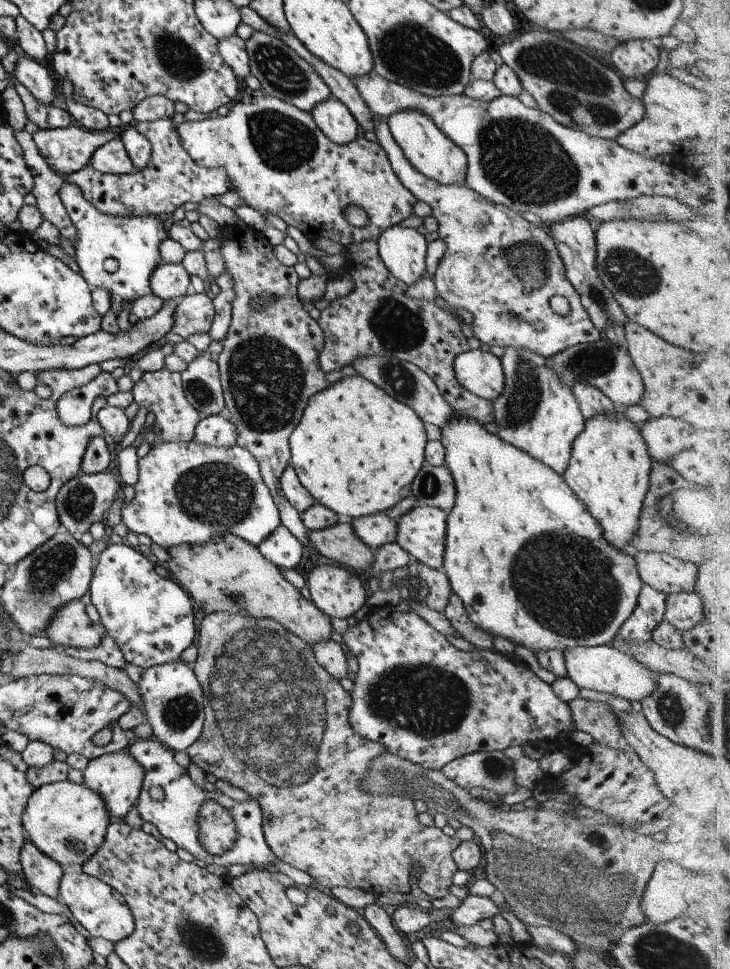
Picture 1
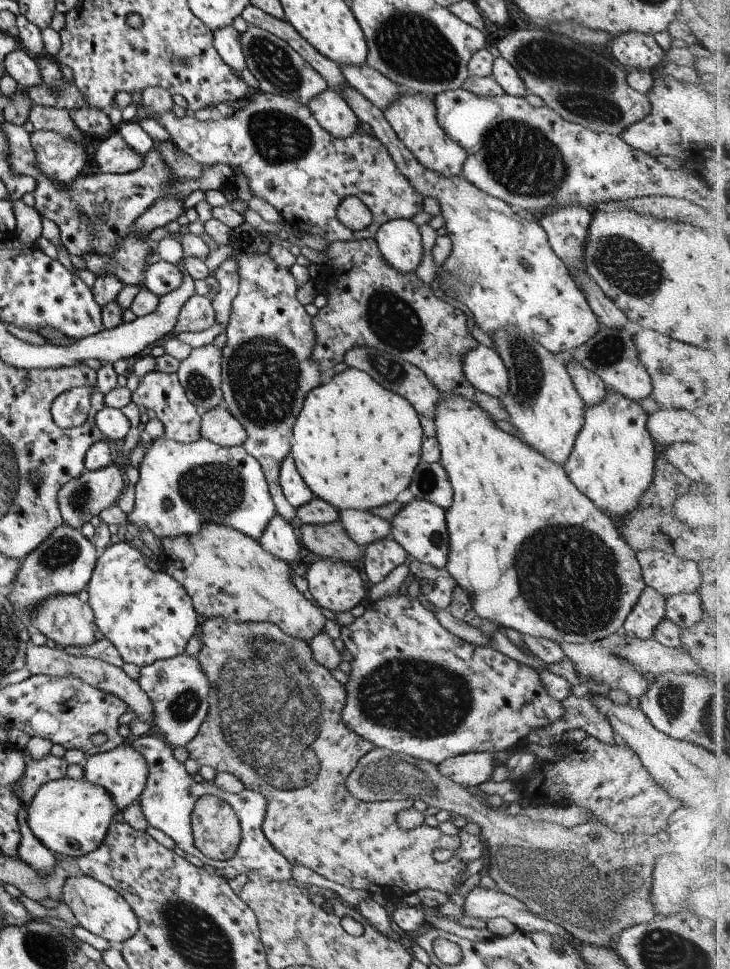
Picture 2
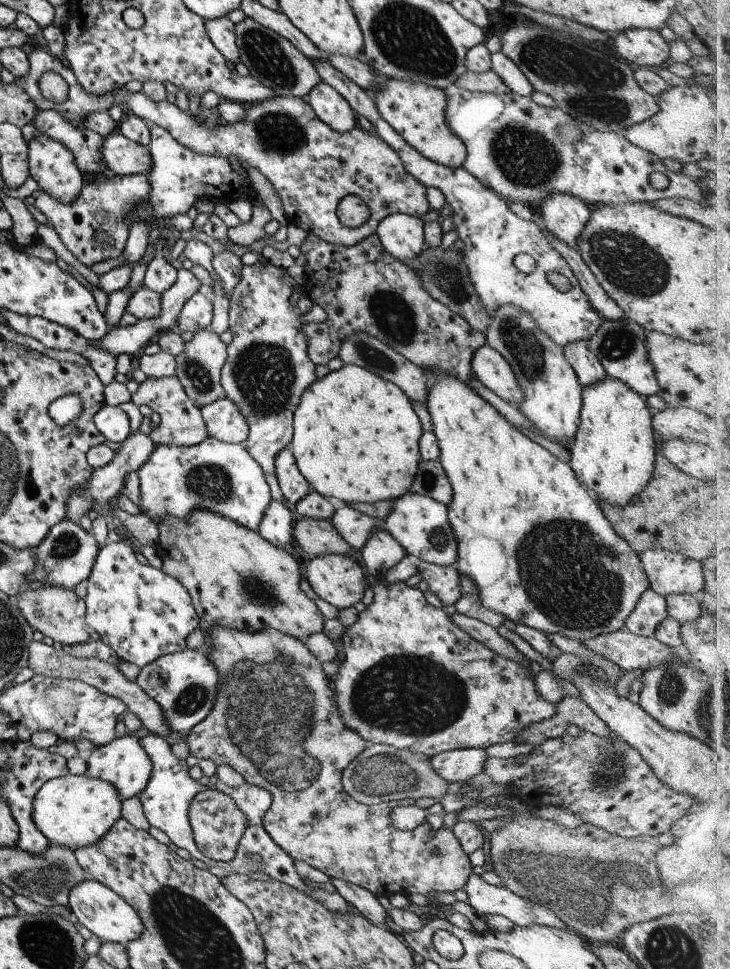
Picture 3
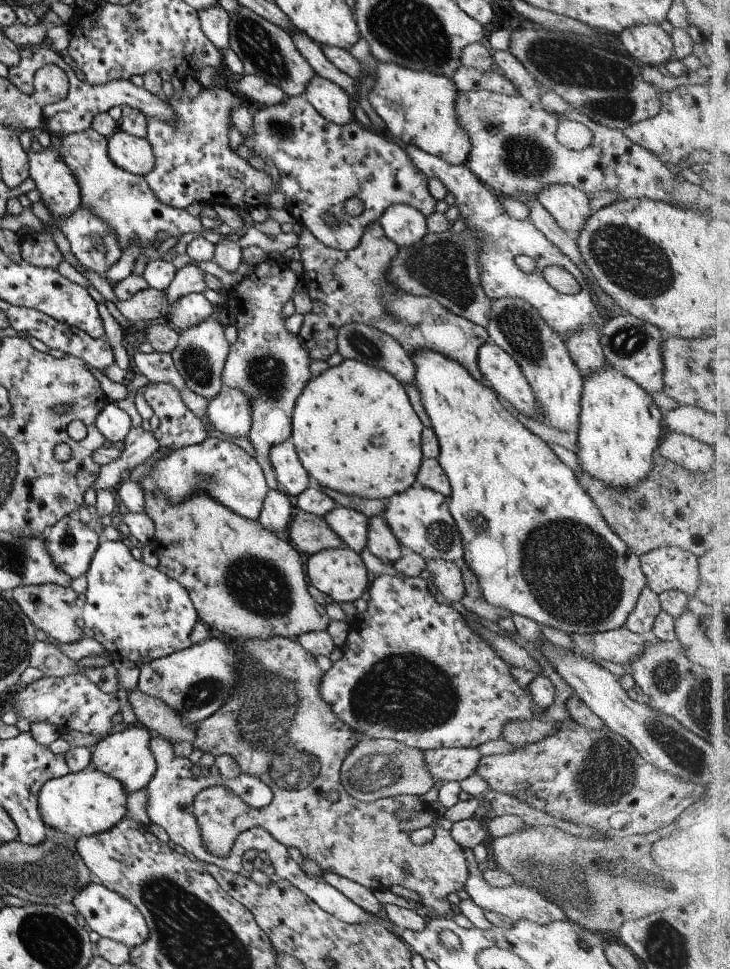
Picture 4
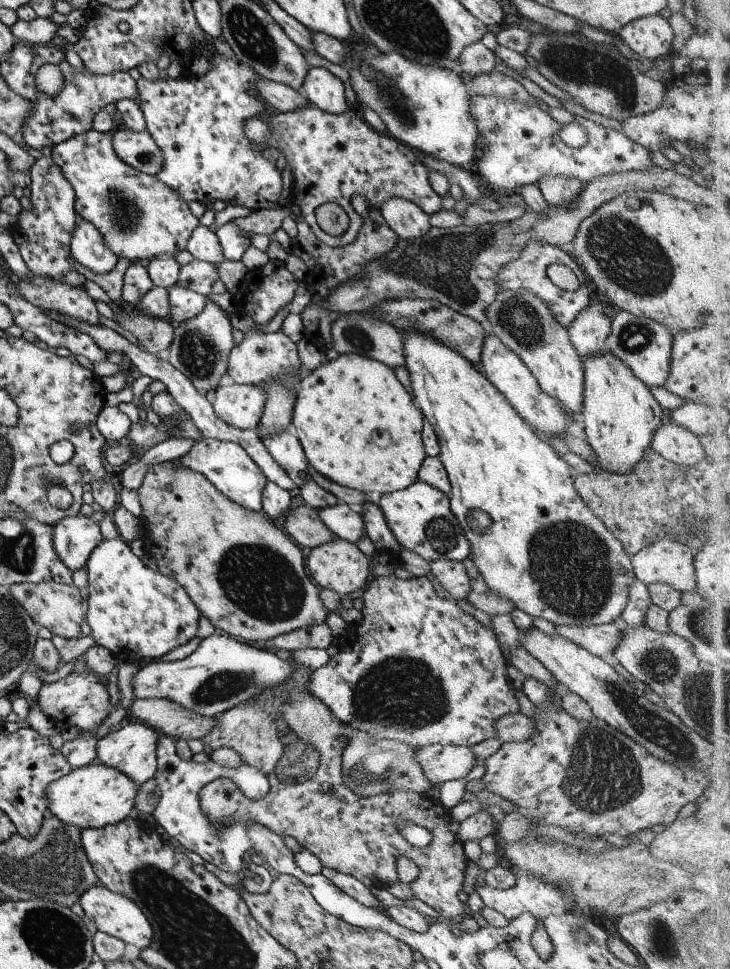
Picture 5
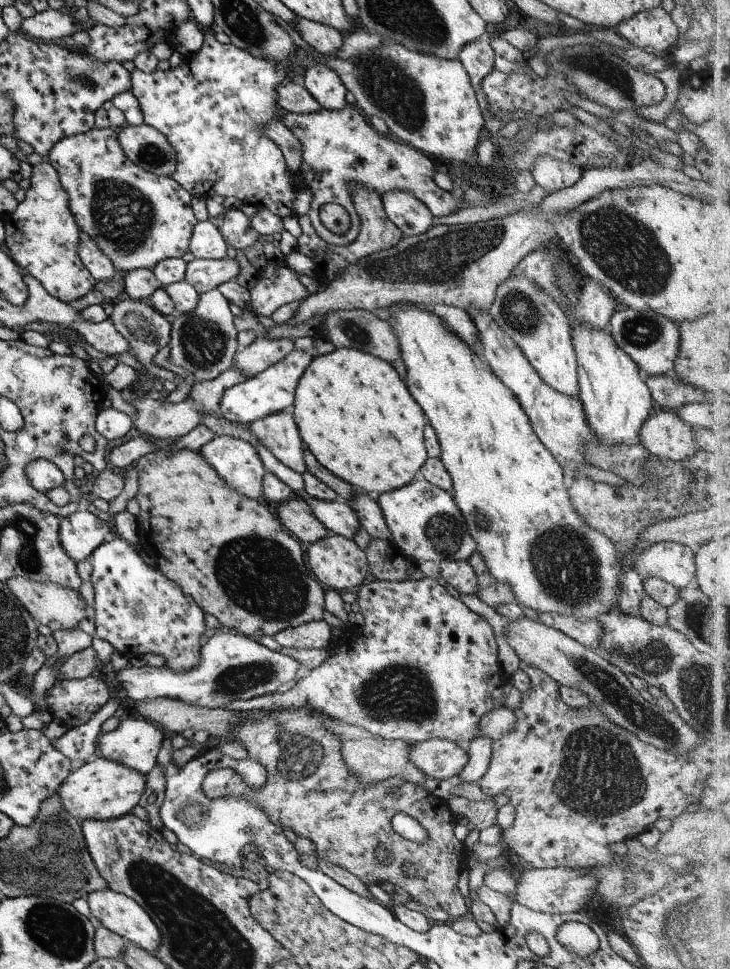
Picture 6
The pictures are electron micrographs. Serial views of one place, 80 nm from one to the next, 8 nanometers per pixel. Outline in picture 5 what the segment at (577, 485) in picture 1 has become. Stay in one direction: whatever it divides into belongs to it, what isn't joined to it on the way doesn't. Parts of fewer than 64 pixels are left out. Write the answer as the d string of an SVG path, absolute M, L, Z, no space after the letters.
M609 351L583 357L582 377L582 403L578 418L583 421L583 436L599 465L593 469L632 477L636 462L648 450L650 438L660 425L662 408L649 388Z

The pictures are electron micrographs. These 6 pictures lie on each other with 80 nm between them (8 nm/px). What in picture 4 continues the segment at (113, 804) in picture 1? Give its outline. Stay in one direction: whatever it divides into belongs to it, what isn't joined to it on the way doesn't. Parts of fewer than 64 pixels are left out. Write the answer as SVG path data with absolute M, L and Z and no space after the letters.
M128 725L127 728L113 734L108 734L91 748L90 762L95 769L116 778L125 789L126 794L131 794L146 784L154 775L156 764L149 748L152 734L145 728Z

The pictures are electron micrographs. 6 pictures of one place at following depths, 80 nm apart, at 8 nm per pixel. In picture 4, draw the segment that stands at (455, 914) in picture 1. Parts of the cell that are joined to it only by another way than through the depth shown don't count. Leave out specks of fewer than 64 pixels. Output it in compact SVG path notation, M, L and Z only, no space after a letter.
M471 872L464 882L465 892L470 896L471 900L483 911L491 911L492 913L502 914L507 918L508 922L525 919L544 925L554 920L566 918L565 913L559 910L558 906L549 899L545 898L537 889L526 887L525 885L511 885L506 887L492 887L484 881L481 874Z

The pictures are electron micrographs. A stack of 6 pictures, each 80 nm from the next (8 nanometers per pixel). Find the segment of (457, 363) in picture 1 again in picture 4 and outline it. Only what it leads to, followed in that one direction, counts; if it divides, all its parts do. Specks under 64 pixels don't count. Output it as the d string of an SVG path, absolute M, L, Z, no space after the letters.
M493 341L482 344L476 357L481 376L496 397L518 414L539 420L536 398L513 358Z

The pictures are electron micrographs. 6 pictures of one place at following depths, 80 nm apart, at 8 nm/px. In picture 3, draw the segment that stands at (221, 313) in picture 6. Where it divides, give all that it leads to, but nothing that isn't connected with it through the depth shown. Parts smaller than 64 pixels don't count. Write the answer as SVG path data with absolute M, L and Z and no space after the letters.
M209 328L192 333L191 339L184 342L183 352L174 356L174 359L175 377L193 403L198 402L201 408L225 396L220 385L220 370L226 359L226 344L219 339L218 334Z

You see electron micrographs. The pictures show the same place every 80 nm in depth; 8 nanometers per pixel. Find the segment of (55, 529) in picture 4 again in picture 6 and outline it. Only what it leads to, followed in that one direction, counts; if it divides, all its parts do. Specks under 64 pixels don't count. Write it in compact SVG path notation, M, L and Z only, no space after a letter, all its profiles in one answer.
M75 511L61 518L58 537L62 549L76 563L88 558L109 535L114 534L103 520L87 511Z

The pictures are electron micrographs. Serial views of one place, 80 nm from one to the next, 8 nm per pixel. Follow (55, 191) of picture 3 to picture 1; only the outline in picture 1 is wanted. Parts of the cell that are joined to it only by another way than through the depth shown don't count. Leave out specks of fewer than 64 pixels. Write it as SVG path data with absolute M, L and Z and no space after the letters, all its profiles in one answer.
M69 125L64 129L37 129L32 135L39 154L51 170L60 175L70 175L90 162L93 151L104 142L119 136L119 129L88 131Z

